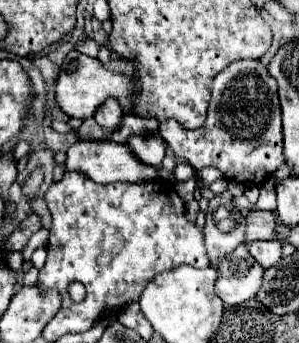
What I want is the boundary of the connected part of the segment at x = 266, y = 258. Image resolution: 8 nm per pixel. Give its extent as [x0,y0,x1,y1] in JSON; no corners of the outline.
[249,239,281,269]

